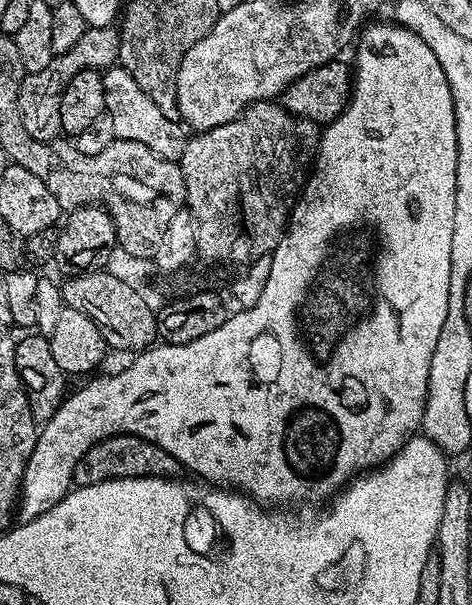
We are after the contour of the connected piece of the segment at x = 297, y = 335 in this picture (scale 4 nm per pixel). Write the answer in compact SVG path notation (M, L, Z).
M397 23L389 24L367 24L357 38L358 58L352 61L350 100L342 114L323 128L326 130L321 130L312 172L302 186L294 208L290 210L288 232L278 240L274 252L269 254L271 270L256 305L247 309L239 308L235 317L234 314L227 316L226 322L216 327L216 331L208 331L208 335L200 335L200 339L192 339L192 343L155 344L139 352L135 356L138 358L127 369L111 377L91 376L87 385L80 386L75 393L73 390L63 400L56 415L52 415L52 419L41 426L36 447L26 460L22 488L16 502L17 516L29 519L51 509L62 498L62 484L73 478L74 464L96 442L115 437L117 433L132 433L135 437L148 439L156 443L156 447L168 451L172 459L182 464L183 470L191 469L196 476L211 481L211 486L229 487L239 494L249 495L255 502L263 503L333 498L363 471L373 471L385 465L419 432L426 406L428 367L432 363L432 351L436 351L436 339L440 339L450 306L450 252L456 185L454 104L444 71L440 71L440 63L436 63L436 55L432 55L432 51L428 51L428 47L414 33Z

